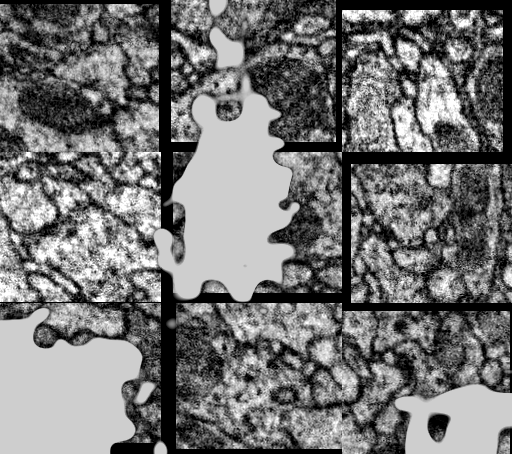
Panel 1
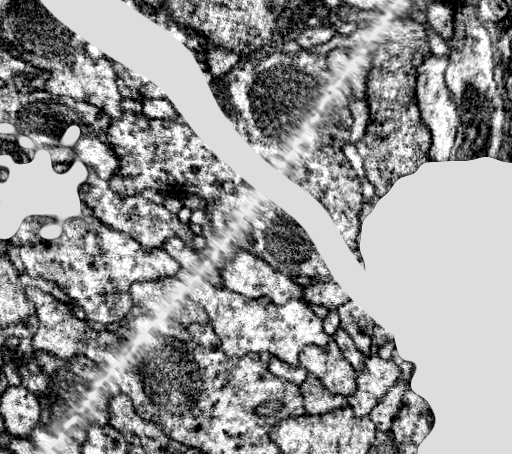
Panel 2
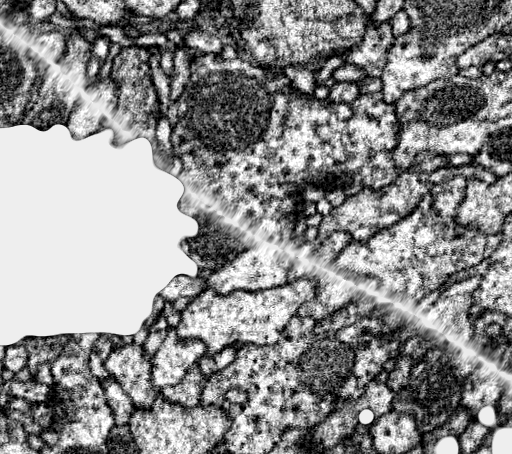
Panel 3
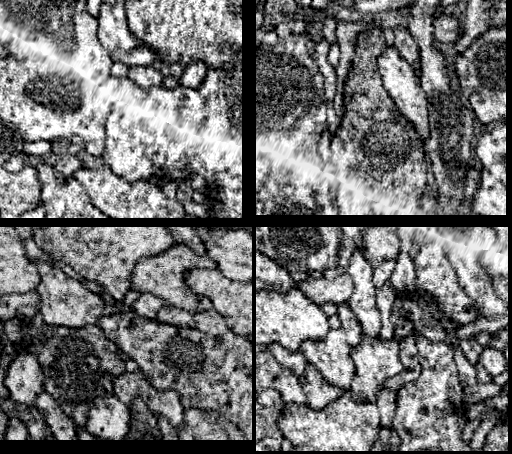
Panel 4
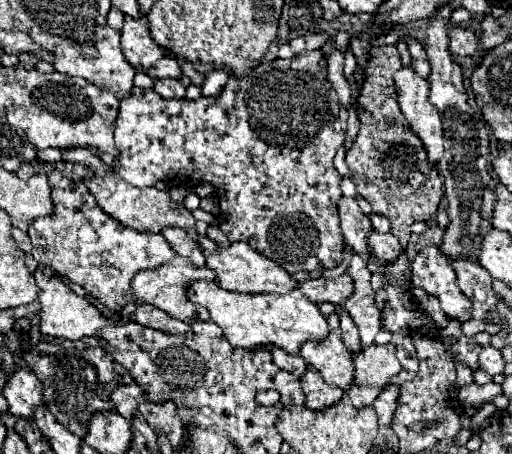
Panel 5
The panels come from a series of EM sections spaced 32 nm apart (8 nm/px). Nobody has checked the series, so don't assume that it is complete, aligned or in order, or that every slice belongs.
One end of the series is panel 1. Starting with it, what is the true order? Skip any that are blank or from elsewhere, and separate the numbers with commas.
1, 2, 3, 5, 4

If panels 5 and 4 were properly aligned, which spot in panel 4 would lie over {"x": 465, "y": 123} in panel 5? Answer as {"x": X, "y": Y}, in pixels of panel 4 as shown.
{"x": 451, "y": 107}

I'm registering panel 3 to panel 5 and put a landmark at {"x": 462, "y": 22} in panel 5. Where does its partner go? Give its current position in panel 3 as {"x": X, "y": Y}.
{"x": 53, "y": 25}

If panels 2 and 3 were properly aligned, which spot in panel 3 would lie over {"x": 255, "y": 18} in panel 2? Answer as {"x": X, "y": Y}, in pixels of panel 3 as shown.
{"x": 265, "y": 26}

